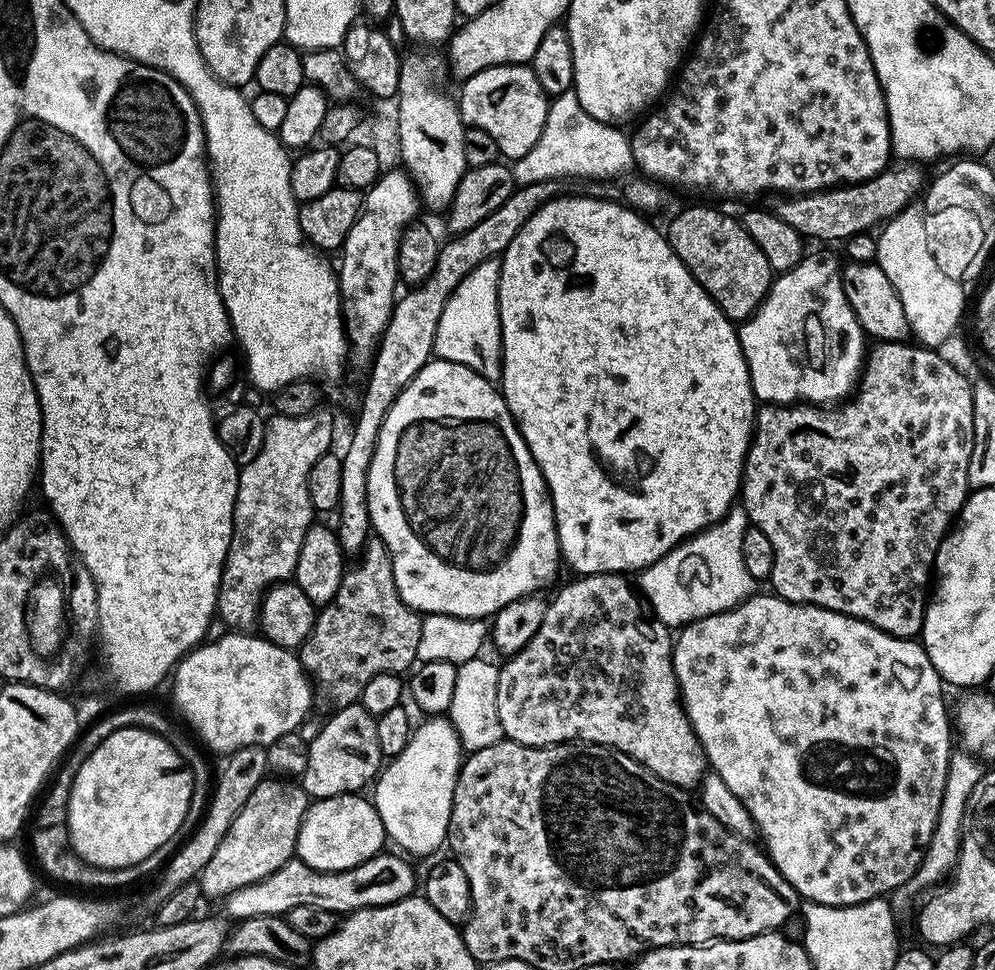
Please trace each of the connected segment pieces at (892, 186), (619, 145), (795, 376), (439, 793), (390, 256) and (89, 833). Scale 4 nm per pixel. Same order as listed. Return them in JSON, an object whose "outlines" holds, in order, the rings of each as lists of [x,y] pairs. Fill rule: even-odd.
{"outlines":[[[[896,162],[859,184],[846,184],[825,188],[823,192],[802,192],[788,194],[774,205],[774,211],[782,222],[794,226],[798,234],[816,240],[840,240],[846,242],[859,232],[872,232],[885,222],[893,220],[899,212],[913,203],[921,195],[926,184],[924,172],[919,163]]],[[[575,91],[555,97],[549,103],[546,126],[538,142],[534,142],[530,154],[526,154],[511,165],[517,185],[569,178],[612,182],[615,176],[623,177],[631,173],[634,168],[632,141],[620,132],[623,131],[617,125],[603,124],[590,118],[590,114],[582,110]]],[[[816,252],[805,255],[804,259],[798,262],[798,266],[794,266],[794,270],[786,270],[779,273],[773,279],[770,290],[766,294],[766,298],[762,301],[756,313],[748,317],[739,325],[738,335],[740,337],[740,345],[744,351],[746,358],[746,366],[750,374],[750,382],[752,383],[752,393],[755,394],[757,401],[764,404],[814,404],[817,406],[832,406],[837,402],[844,402],[853,395],[854,389],[857,387],[858,381],[862,375],[864,361],[866,359],[866,333],[864,327],[858,322],[858,318],[854,314],[854,310],[850,306],[850,302],[844,293],[844,278],[842,275],[841,261],[836,261],[828,252]]],[[[443,715],[433,716],[425,719],[425,721],[425,724],[417,723],[415,725],[406,750],[402,750],[402,754],[389,759],[374,781],[374,789],[376,788],[374,803],[382,818],[384,835],[391,843],[393,840],[398,847],[405,848],[405,850],[400,850],[407,853],[409,857],[428,856],[431,852],[438,851],[440,847],[445,847],[454,802],[456,779],[462,763],[460,739],[452,723]]],[[[404,170],[385,171],[374,187],[363,193],[364,201],[360,207],[354,226],[350,226],[350,234],[346,234],[346,242],[339,253],[338,279],[340,281],[340,306],[344,318],[344,326],[348,337],[351,363],[367,365],[371,361],[380,342],[380,335],[392,316],[392,305],[397,299],[398,285],[398,246],[405,228],[417,219],[422,212],[420,197],[412,177]]],[[[123,728],[106,737],[96,747],[94,754],[90,754],[90,758],[86,758],[86,762],[82,762],[82,766],[78,766],[78,774],[70,786],[66,801],[66,807],[68,807],[68,817],[66,817],[68,840],[72,844],[73,850],[78,854],[78,858],[82,858],[87,864],[95,868],[129,868],[135,864],[140,864],[146,858],[150,858],[150,854],[154,854],[159,848],[171,845],[173,843],[171,840],[180,836],[180,827],[186,818],[186,810],[190,810],[193,790],[194,773],[188,769],[187,762],[176,753],[175,746],[164,737],[164,734],[152,732],[148,728]]]]}

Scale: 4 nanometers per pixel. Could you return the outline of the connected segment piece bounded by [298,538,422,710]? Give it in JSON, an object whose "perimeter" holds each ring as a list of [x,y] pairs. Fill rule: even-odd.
{"perimeter":[[[378,538],[369,539],[357,560],[360,561],[353,568],[351,565],[345,571],[342,586],[338,586],[338,594],[334,594],[332,601],[317,611],[314,626],[298,649],[300,664],[314,685],[315,703],[319,707],[321,704],[322,707],[328,708],[327,710],[345,708],[357,703],[362,694],[362,686],[366,686],[366,682],[370,682],[374,674],[404,674],[417,663],[418,634],[422,616],[415,608],[404,604],[398,594],[388,547]]]}

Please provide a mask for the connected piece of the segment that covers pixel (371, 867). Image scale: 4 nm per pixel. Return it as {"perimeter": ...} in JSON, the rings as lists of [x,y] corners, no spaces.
{"perimeter":[[[387,854],[372,856],[366,862],[341,872],[314,870],[300,859],[293,858],[278,866],[274,874],[250,886],[242,886],[242,890],[234,890],[229,896],[223,897],[222,912],[229,921],[243,922],[259,916],[284,916],[289,914],[288,912],[292,914],[300,906],[312,906],[318,910],[347,914],[363,908],[393,904],[413,895],[418,888],[415,870],[407,864],[409,861],[403,855],[400,856]]]}

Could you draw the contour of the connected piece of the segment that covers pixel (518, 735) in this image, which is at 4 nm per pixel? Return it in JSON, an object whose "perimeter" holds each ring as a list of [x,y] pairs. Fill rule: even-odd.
{"perimeter":[[[603,572],[602,574],[584,574],[579,578],[572,578],[568,585],[557,594],[545,607],[542,626],[538,626],[538,634],[530,638],[522,650],[507,657],[499,665],[498,674],[498,722],[502,722],[505,737],[519,744],[545,748],[547,744],[562,744],[565,742],[583,742],[585,744],[601,744],[619,752],[625,752],[634,758],[646,770],[650,770],[658,778],[670,782],[679,788],[695,789],[706,775],[706,761],[704,751],[694,734],[692,724],[684,709],[684,701],[680,698],[680,683],[676,680],[672,665],[673,633],[651,611],[646,610],[645,601],[635,587],[627,584],[625,577],[618,572]]]}

